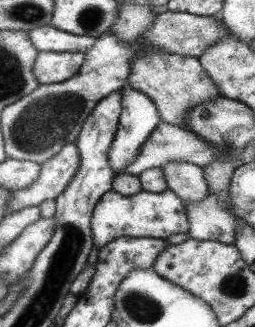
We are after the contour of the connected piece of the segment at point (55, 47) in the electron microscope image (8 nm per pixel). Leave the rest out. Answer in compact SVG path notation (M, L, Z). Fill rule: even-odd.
M49 24L40 25L27 33L30 36L32 46L40 52L70 51L84 54L94 44L95 40L94 37L86 35L78 36L62 32L62 30L58 30Z

